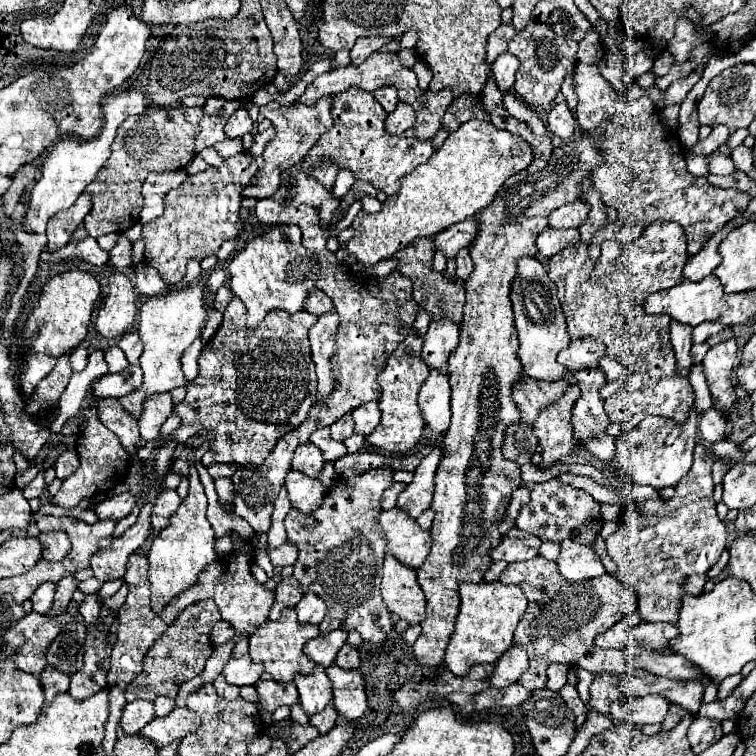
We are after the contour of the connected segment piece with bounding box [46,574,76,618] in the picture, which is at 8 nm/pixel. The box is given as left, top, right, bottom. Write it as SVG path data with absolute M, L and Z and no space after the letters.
M72 574L64 576L64 578L56 584L56 600L54 600L52 610L50 610L46 616L50 616L50 618L54 618L54 614L56 614L56 616L60 616L60 612L70 604L74 590L76 590L74 576L72 576Z

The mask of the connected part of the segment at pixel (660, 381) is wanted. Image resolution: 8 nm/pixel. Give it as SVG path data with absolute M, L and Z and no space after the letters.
M666 220L648 224L636 242L624 246L614 270L598 280L590 280L596 260L588 256L588 246L584 242L568 246L550 258L548 274L558 288L568 334L572 338L592 336L604 342L606 354L616 356L624 364L620 374L622 386L604 404L610 422L620 422L622 432L630 432L648 414L664 416L682 424L694 404L694 390L688 378L676 376L676 358L670 342L670 318L648 316L642 310L644 300L652 292L672 288L684 280L682 268L686 258L684 228Z

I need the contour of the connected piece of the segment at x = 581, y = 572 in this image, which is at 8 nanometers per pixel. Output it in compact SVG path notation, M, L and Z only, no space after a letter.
M574 540L560 542L560 554L556 558L556 564L558 564L558 572L566 580L596 578L606 572L600 558L594 554L594 550Z

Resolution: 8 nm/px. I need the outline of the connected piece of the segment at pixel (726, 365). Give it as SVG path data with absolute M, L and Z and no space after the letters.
M724 340L706 352L702 366L704 366L704 376L710 386L712 398L714 398L714 408L720 412L728 412L734 406L736 394L732 386L732 366L736 360L736 340Z

